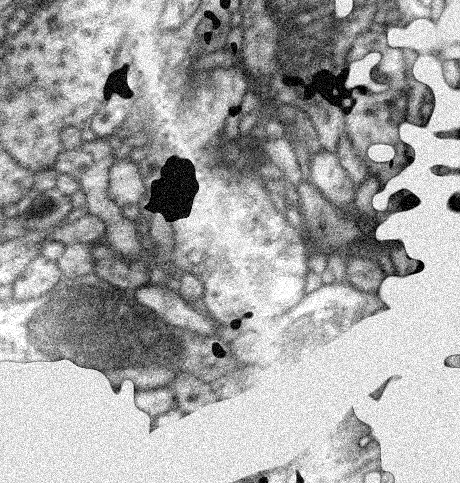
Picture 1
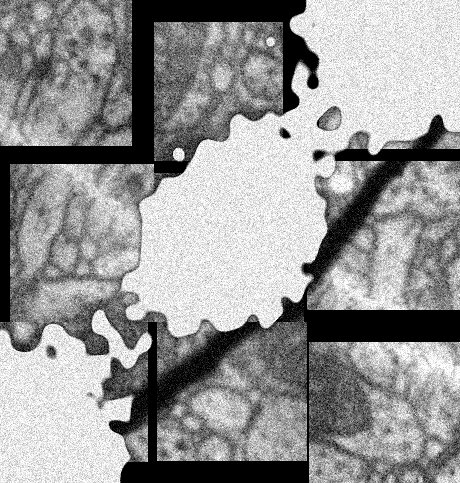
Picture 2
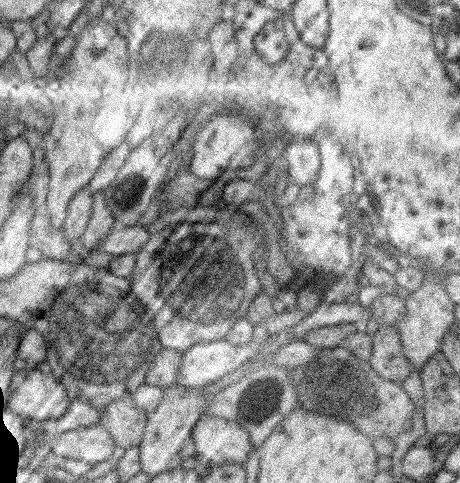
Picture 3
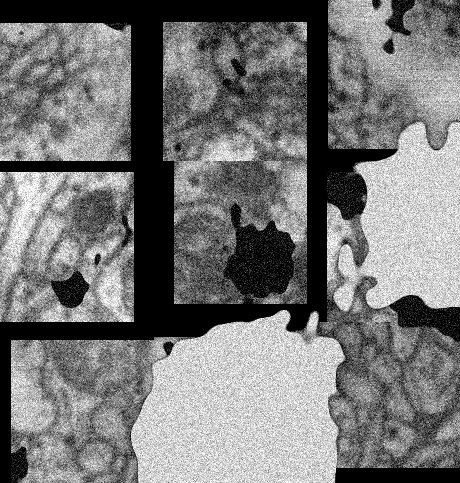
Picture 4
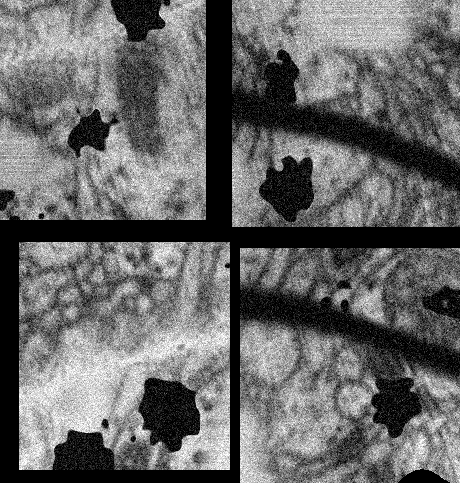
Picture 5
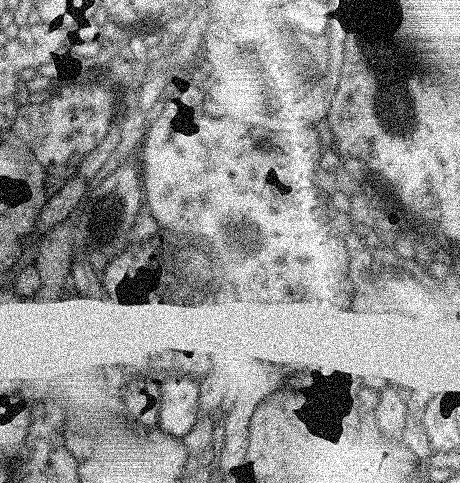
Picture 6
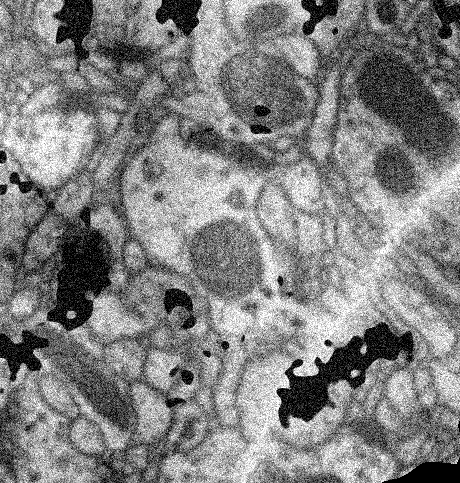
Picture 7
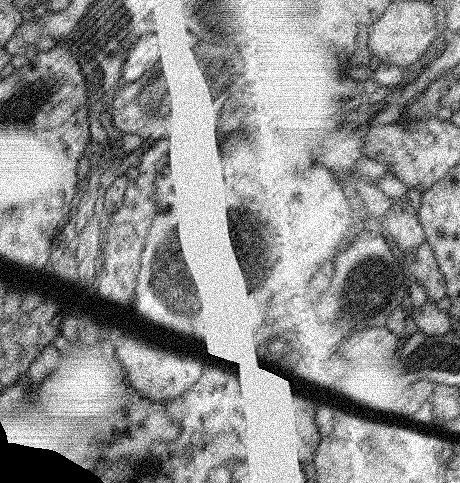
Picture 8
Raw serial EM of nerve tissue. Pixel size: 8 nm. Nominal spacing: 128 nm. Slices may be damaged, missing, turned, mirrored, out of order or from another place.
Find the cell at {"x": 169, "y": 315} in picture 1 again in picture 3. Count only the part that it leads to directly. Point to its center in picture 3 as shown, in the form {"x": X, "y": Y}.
{"x": 205, "y": 364}

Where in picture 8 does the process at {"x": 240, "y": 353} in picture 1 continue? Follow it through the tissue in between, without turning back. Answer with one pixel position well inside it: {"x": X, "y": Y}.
{"x": 334, "y": 376}

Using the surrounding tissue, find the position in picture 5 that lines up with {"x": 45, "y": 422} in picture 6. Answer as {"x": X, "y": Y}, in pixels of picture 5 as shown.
{"x": 306, "y": 338}

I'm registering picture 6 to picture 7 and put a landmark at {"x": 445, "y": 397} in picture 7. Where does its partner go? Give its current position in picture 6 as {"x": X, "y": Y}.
{"x": 433, "y": 445}

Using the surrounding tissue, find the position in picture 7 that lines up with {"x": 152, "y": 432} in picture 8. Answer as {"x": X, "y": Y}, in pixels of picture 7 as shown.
{"x": 314, "y": 458}

